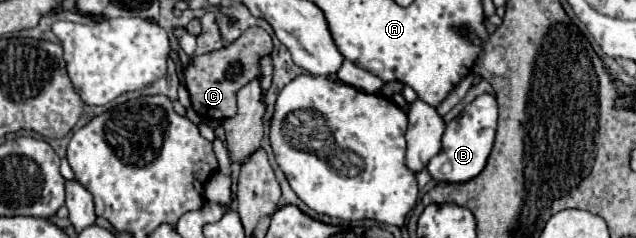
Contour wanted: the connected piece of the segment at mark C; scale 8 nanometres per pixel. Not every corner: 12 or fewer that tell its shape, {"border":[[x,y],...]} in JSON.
{"border":[[263,28],[185,70],[193,110],[237,114],[237,92],[273,52]]}

